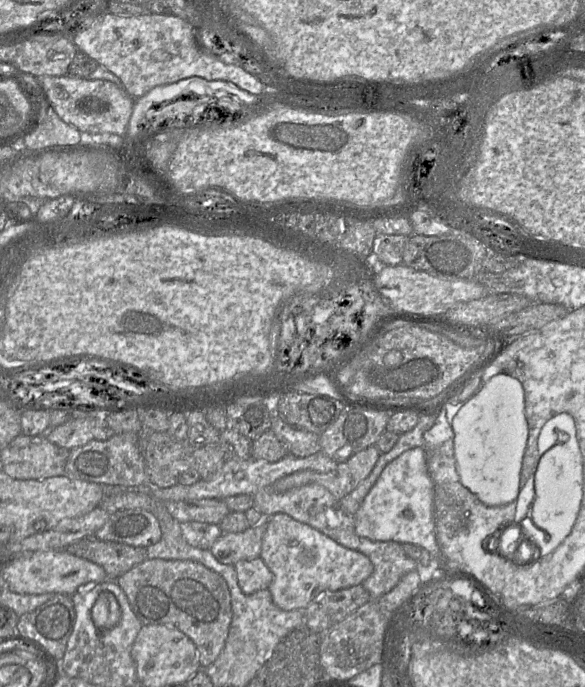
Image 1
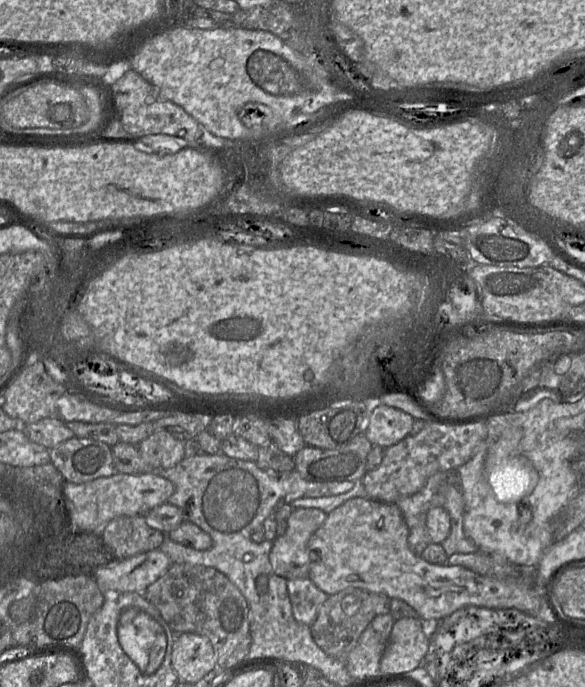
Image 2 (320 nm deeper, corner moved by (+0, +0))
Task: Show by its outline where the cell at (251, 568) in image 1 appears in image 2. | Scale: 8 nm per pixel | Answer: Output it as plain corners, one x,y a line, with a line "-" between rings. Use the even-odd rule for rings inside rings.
309,578
288,580
287,591
294,618
311,626
329,595
320,590

